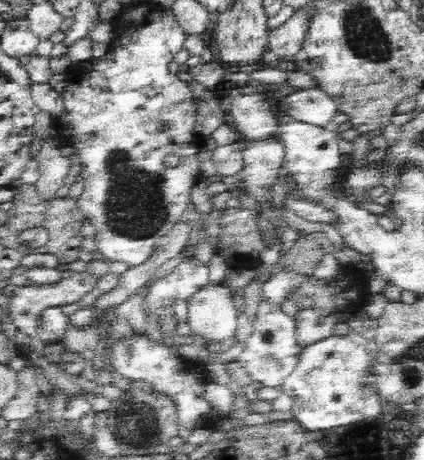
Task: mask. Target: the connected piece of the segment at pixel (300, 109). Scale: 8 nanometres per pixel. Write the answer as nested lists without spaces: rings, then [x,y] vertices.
[[[317,87],[281,97],[277,105],[291,120],[317,127],[324,127],[338,112],[334,101]]]

